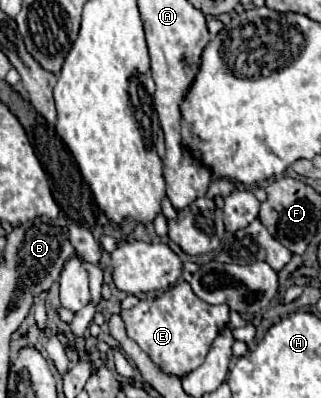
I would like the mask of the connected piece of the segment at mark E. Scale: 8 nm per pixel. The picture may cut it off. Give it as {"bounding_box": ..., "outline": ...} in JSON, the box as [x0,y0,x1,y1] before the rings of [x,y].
{"bounding_box":[121,281,229,377],"outline":[[[179,281],[171,289],[163,291],[159,299],[141,299],[133,309],[121,311],[121,317],[125,321],[127,335],[159,369],[169,375],[183,377],[205,361],[213,339],[229,321],[229,307],[201,301],[187,281]]]}

